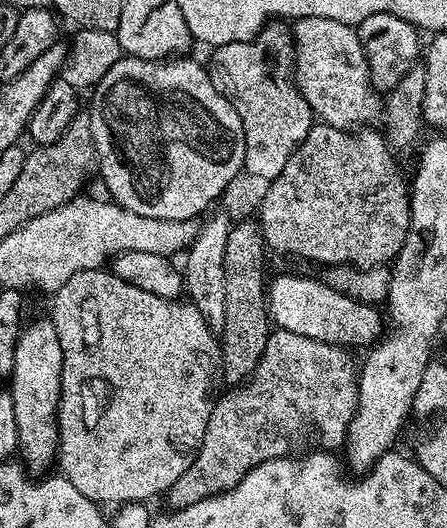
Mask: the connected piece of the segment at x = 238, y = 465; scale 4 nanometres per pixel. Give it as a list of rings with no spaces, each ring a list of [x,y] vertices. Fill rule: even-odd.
[[[273,329],[251,378],[215,399],[202,448],[190,468],[166,491],[169,507],[198,504],[198,500],[225,494],[258,464],[289,457],[288,449],[303,434],[315,430],[325,451],[339,451],[360,396],[358,362],[348,354],[343,346]]]

